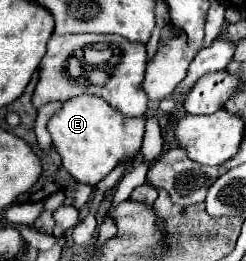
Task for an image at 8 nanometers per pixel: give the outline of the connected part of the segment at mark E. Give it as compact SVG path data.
M79 96L67 100L47 122L53 148L61 156L63 168L79 182L99 184L123 158L137 156L143 140L145 118L125 118L97 96Z

